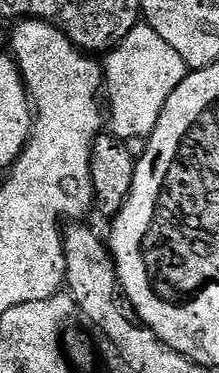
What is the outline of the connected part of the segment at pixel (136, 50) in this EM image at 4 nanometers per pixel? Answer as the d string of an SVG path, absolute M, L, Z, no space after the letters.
M143 21L130 29L124 40L107 52L105 59L108 60L103 60L102 66L106 88L106 119L111 134L125 141L143 140L158 125L158 117L166 101L170 101L170 93L182 85L190 68L184 64L182 57L178 57L177 51L171 45L166 45L166 41L154 33L152 26Z

